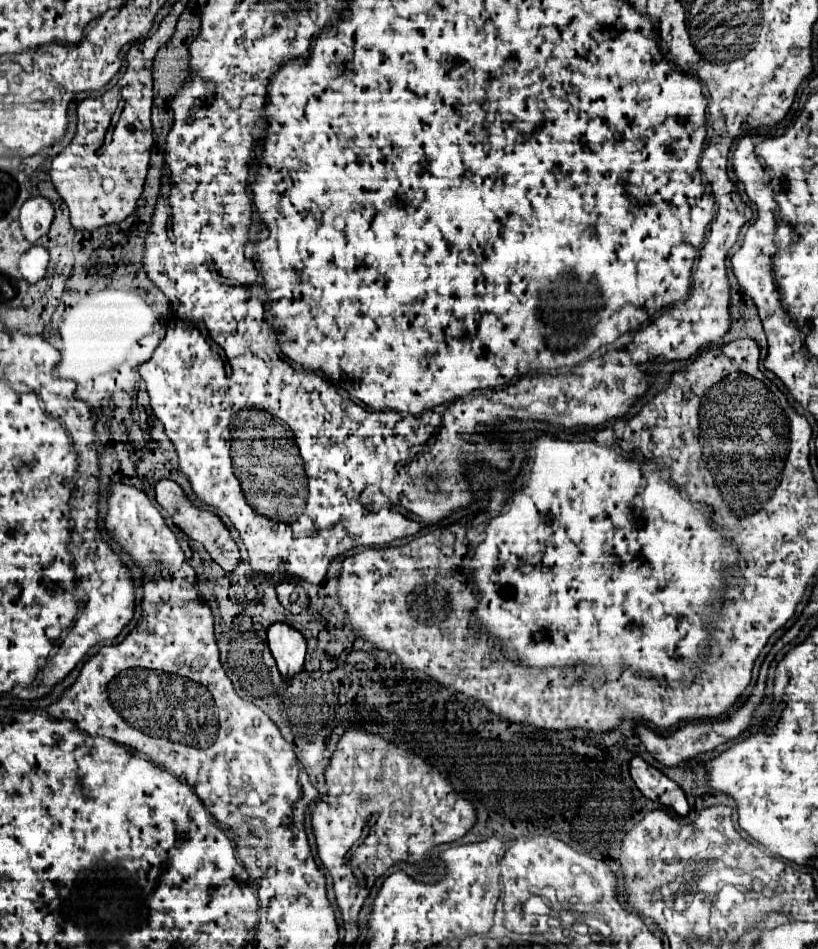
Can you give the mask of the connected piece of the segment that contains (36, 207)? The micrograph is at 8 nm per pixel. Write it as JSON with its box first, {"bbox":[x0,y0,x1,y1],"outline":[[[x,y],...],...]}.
{"bbox":[20,196,54,244],"outline":[[[44,196],[28,198],[20,210],[22,234],[26,236],[26,240],[36,244],[38,238],[48,234],[52,218],[54,218],[54,208],[48,198],[44,198]]]}

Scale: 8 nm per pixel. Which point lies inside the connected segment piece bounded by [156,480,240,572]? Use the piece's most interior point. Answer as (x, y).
(205, 527)

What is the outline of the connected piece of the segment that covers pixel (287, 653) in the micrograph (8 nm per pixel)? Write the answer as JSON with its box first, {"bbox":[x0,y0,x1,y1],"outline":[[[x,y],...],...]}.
{"bbox":[268,622,306,676],"outline":[[[274,622],[268,628],[268,646],[284,676],[296,676],[304,666],[306,638],[286,622]]]}

